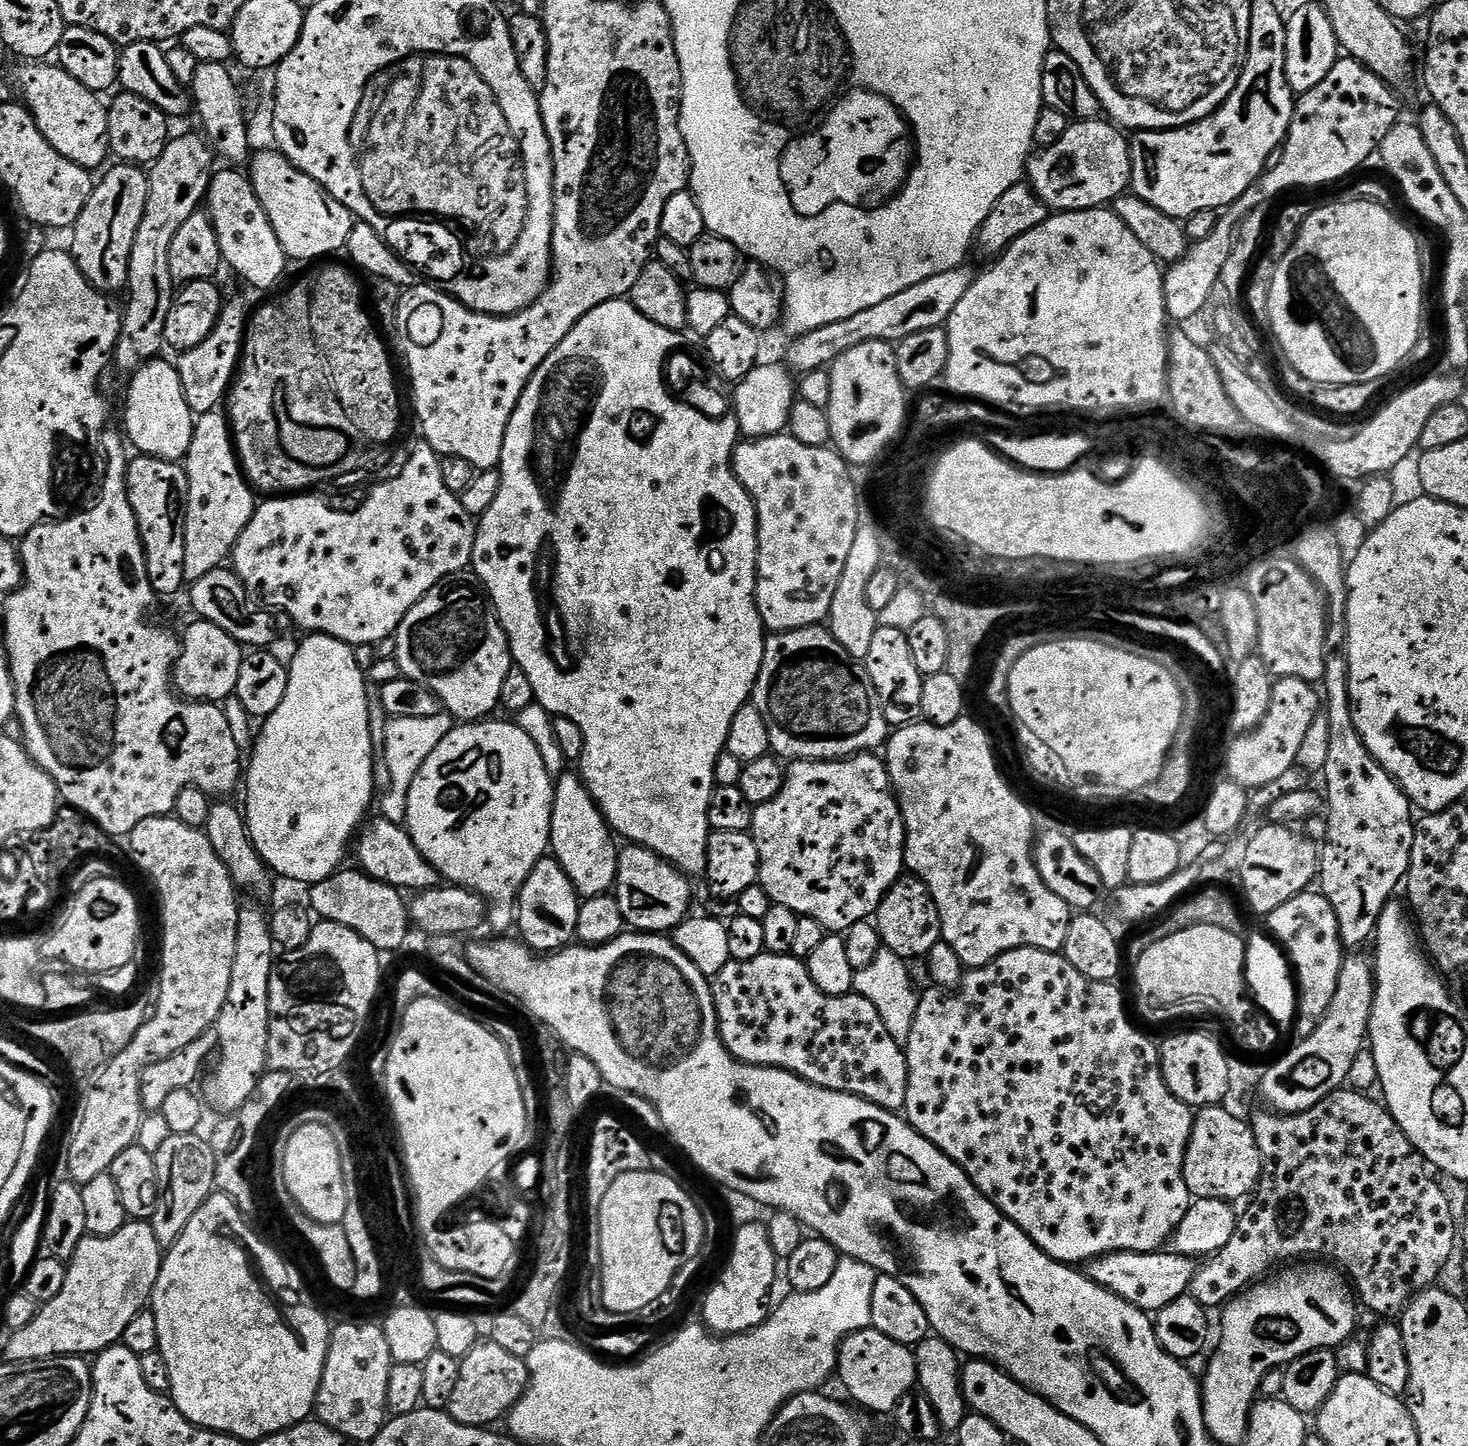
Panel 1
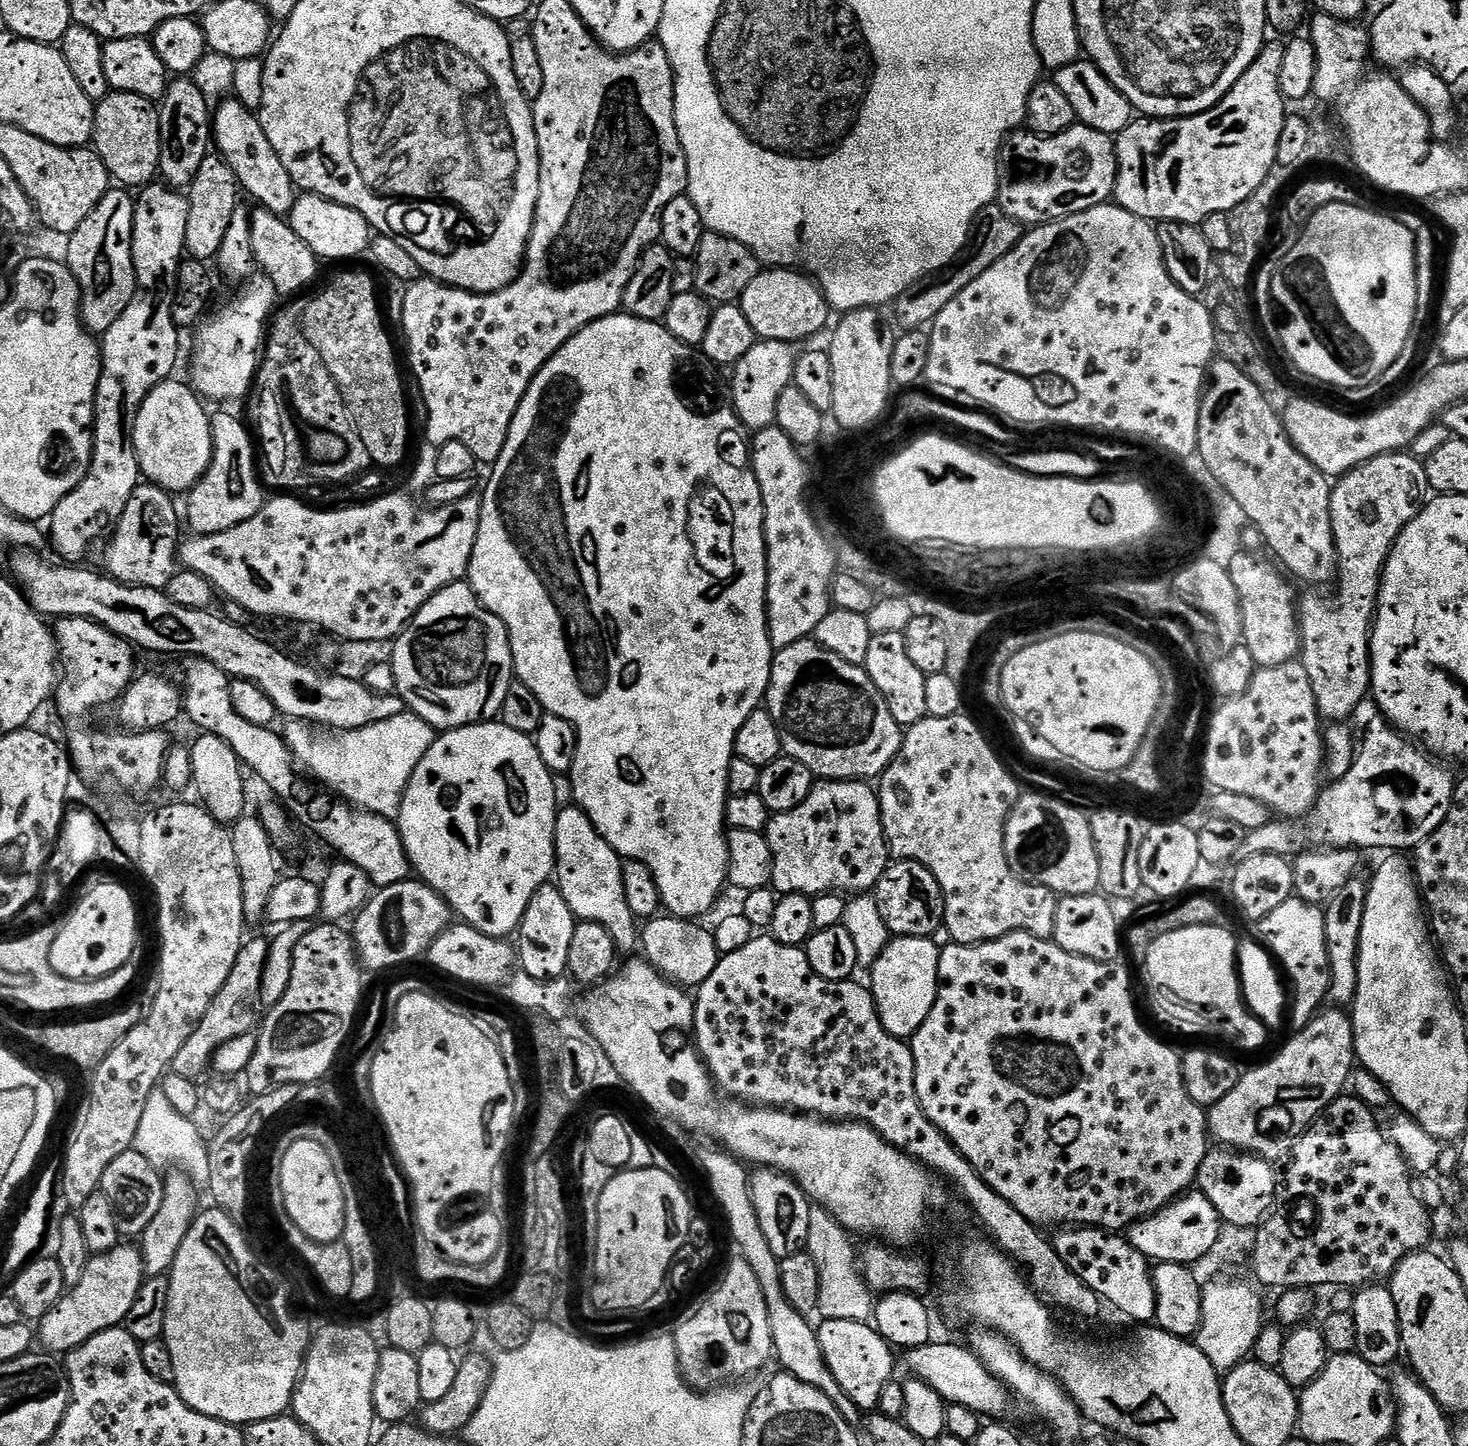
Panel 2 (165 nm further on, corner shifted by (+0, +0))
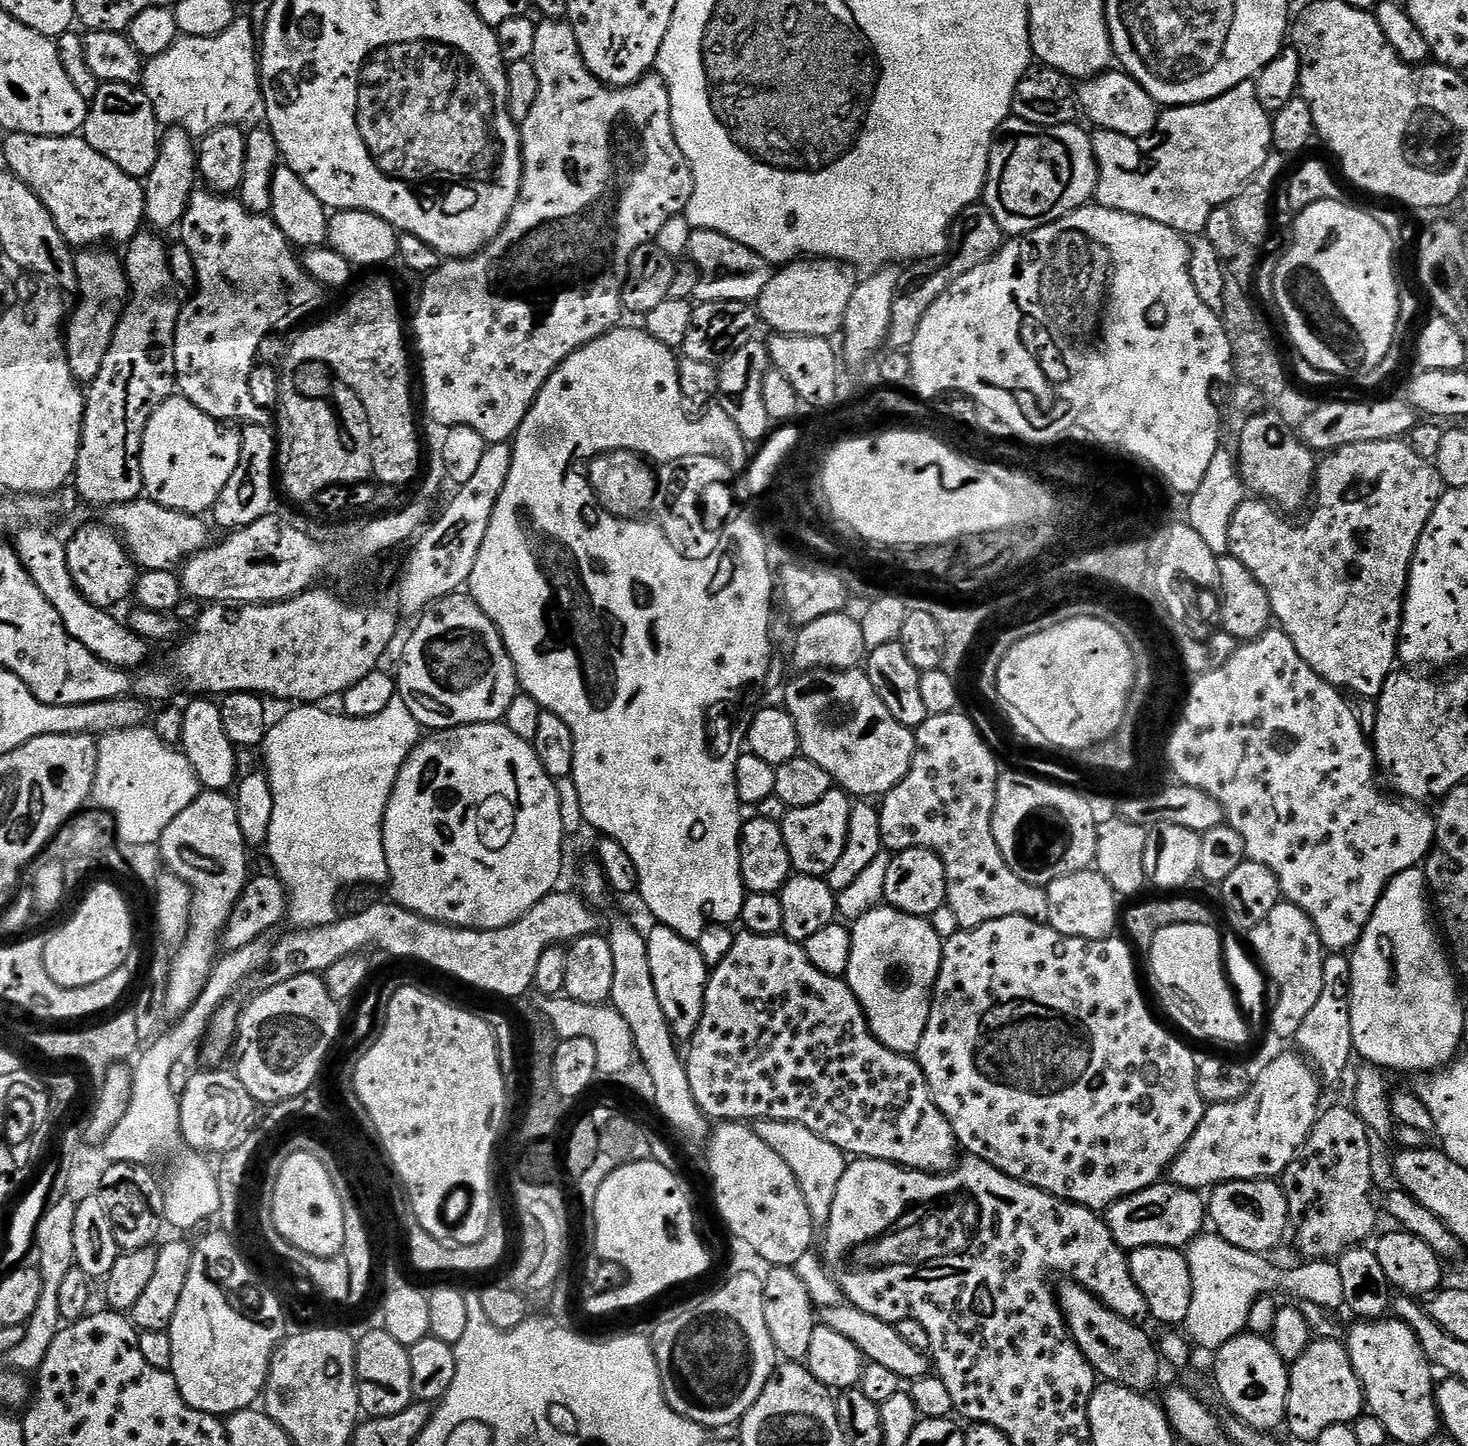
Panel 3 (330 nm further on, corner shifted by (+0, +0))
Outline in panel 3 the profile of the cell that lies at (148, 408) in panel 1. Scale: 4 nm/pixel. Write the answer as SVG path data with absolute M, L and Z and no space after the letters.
M173 394L161 402L148 419L140 447L143 495L170 510L211 513L240 461L241 433L228 428L198 410L185 396Z

